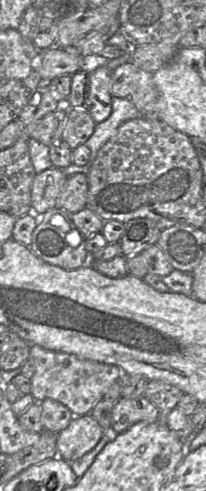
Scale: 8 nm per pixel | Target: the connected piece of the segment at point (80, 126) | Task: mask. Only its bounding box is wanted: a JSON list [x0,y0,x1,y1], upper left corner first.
[61,108,96,150]

